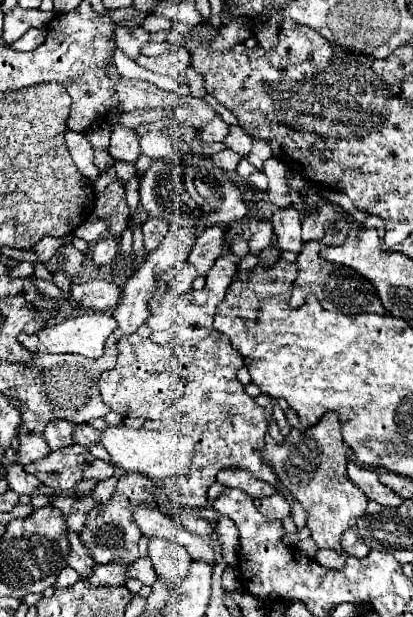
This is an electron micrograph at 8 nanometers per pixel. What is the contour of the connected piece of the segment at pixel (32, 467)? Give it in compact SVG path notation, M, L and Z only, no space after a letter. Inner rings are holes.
M70 444L56 452L50 452L48 456L30 462L24 466L28 474L34 474L42 484L70 490L78 480L92 478L96 482L106 480L114 474L114 466L94 458L84 446Z

